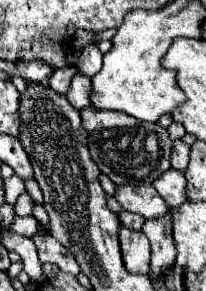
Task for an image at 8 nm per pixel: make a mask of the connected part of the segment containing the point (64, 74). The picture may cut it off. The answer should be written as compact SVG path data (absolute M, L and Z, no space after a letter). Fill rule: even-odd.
M70 66L70 68L58 68L54 70L52 78L48 80L50 88L56 90L58 94L66 94L68 92L68 86L70 86L70 80L78 74L78 68L76 66Z

